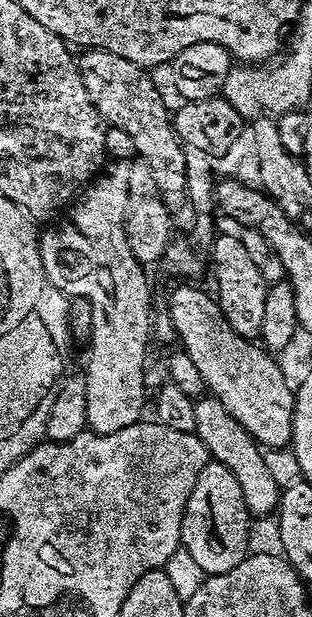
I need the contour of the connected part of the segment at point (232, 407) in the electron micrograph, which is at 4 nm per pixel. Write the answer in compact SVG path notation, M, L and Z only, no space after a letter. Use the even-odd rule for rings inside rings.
M197 287L175 288L169 295L167 314L169 320L173 322L173 329L179 343L181 339L180 346L187 353L187 357L191 357L191 361L195 361L199 374L203 376L205 386L211 392L212 398L218 399L223 405L223 409L227 409L227 413L231 413L231 417L235 417L235 421L239 421L239 425L243 425L243 429L247 429L250 437L256 439L262 448L281 447L284 443L286 446L293 438L295 391L284 380L276 358L266 351L264 346L258 345L256 342L253 344L253 341L246 336L231 329L231 325L225 319L225 314L221 312L220 305L210 292L208 295L207 292L200 291Z

